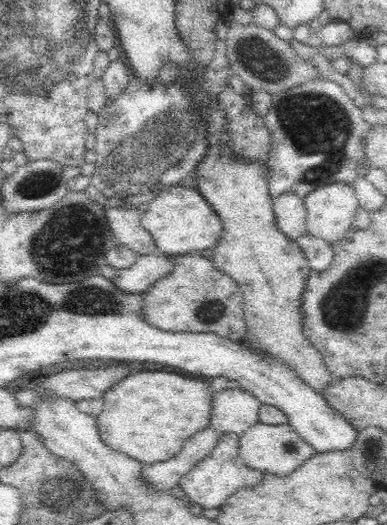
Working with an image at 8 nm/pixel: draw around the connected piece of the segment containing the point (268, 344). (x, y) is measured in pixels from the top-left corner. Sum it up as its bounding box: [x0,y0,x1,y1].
[194,105,337,399]

